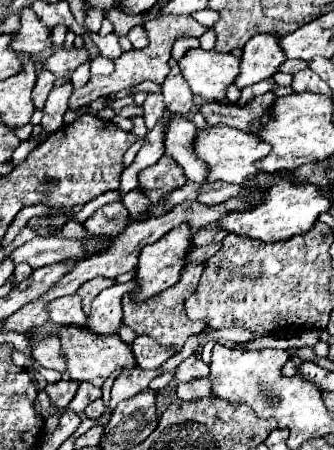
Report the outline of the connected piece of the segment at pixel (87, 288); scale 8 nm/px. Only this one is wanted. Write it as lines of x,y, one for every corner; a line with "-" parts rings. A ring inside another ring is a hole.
92,278
88,282
84,282
80,288
78,288
78,296
82,298
82,308
86,315
90,312
90,304
92,304
92,298
102,290
102,288
108,288
110,286
110,280
108,278

